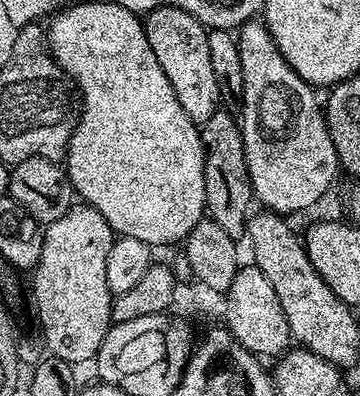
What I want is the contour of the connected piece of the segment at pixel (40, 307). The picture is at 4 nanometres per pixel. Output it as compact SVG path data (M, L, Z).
M82 202L72 204L57 222L43 228L41 258L33 270L35 281L31 284L35 316L47 343L46 351L73 366L94 361L113 323L113 297L109 282L105 282L105 258L109 258L112 239L109 222Z

